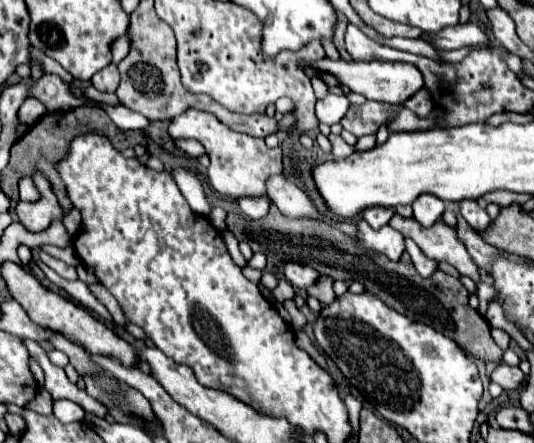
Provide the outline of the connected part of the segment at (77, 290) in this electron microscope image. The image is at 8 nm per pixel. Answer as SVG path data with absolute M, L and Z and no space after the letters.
M33 259L32 260L41 268L52 283L58 287L67 291L67 293L80 305L84 306L87 310L93 311L103 319L113 322L112 316L106 307L89 291L88 286L80 281L67 281L63 279L52 269L47 267L42 261Z

